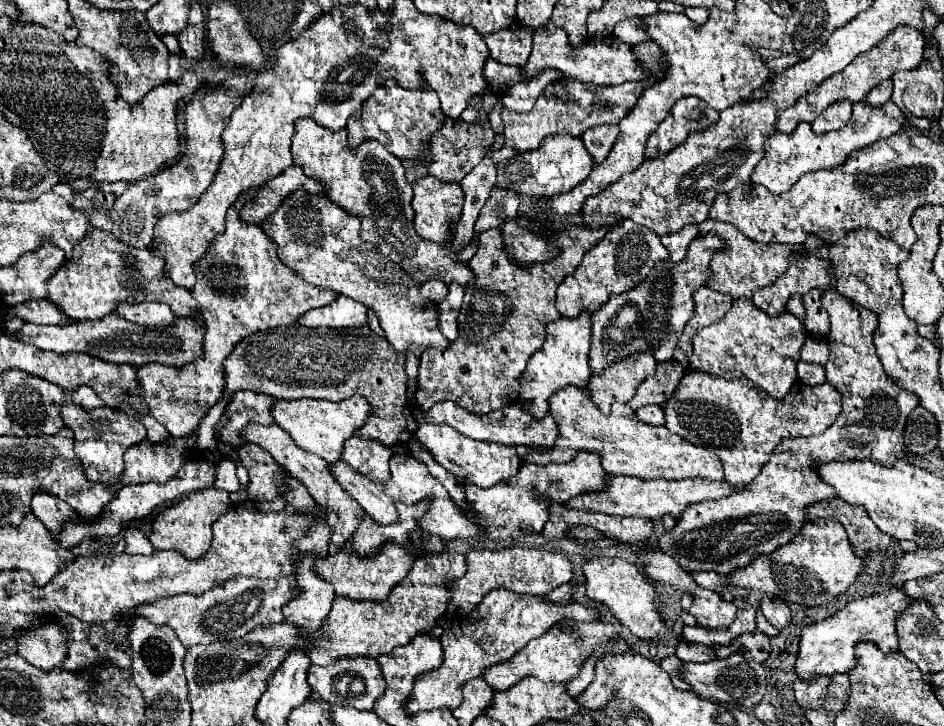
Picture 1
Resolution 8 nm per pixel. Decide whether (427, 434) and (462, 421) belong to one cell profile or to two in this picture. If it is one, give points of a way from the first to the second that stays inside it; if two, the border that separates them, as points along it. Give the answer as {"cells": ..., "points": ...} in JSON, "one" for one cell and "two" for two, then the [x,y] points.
{"cells":"two","points":[[418,424],[445,424],[475,441],[493,442],[499,445],[515,447]]}

